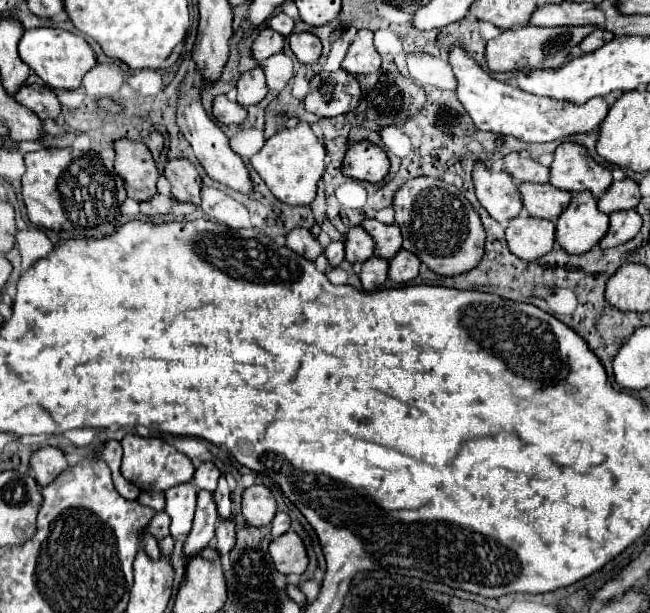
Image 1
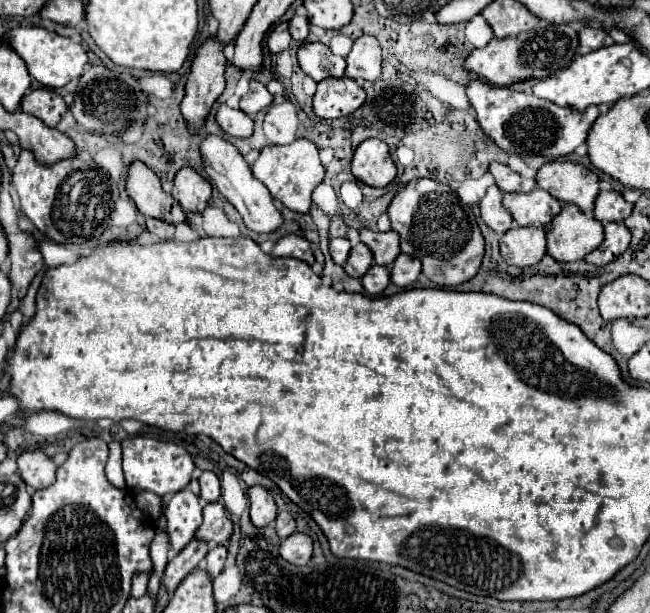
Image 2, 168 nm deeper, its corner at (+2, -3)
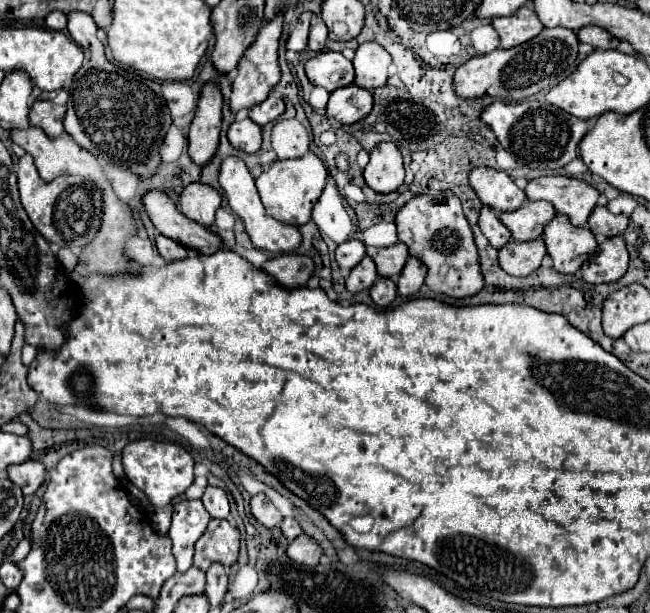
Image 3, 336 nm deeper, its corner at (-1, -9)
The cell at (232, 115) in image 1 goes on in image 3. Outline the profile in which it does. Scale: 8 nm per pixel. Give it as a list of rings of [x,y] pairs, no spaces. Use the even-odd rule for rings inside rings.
[[[249,117],[243,121],[233,121],[227,137],[235,149],[241,149],[245,153],[255,153],[261,147],[261,127]]]

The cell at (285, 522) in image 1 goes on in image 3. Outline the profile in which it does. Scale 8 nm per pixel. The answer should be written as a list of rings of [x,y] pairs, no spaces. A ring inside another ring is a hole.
[[[285,517],[285,519],[283,519],[281,531],[283,531],[283,535],[285,535],[289,541],[293,541],[295,537],[299,537],[299,535],[303,533],[301,527],[299,527],[299,523],[297,523],[293,517]]]

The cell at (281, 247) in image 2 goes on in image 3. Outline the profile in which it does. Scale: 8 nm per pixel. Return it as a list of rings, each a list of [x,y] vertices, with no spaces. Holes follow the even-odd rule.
[[[285,253],[279,257],[273,257],[261,265],[277,283],[283,287],[299,287],[309,281],[313,275],[313,259],[309,255],[297,255],[297,253]]]

